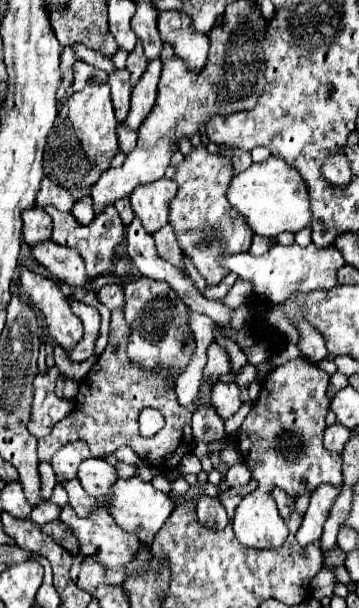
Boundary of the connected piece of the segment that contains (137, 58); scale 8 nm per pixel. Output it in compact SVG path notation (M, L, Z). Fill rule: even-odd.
M138 40L134 52L128 56L128 62L126 62L126 68L132 72L132 84L136 84L136 82L140 80L140 76L142 76L144 70L146 70L146 66L148 66L148 60L146 60L146 56L144 56L142 42Z

